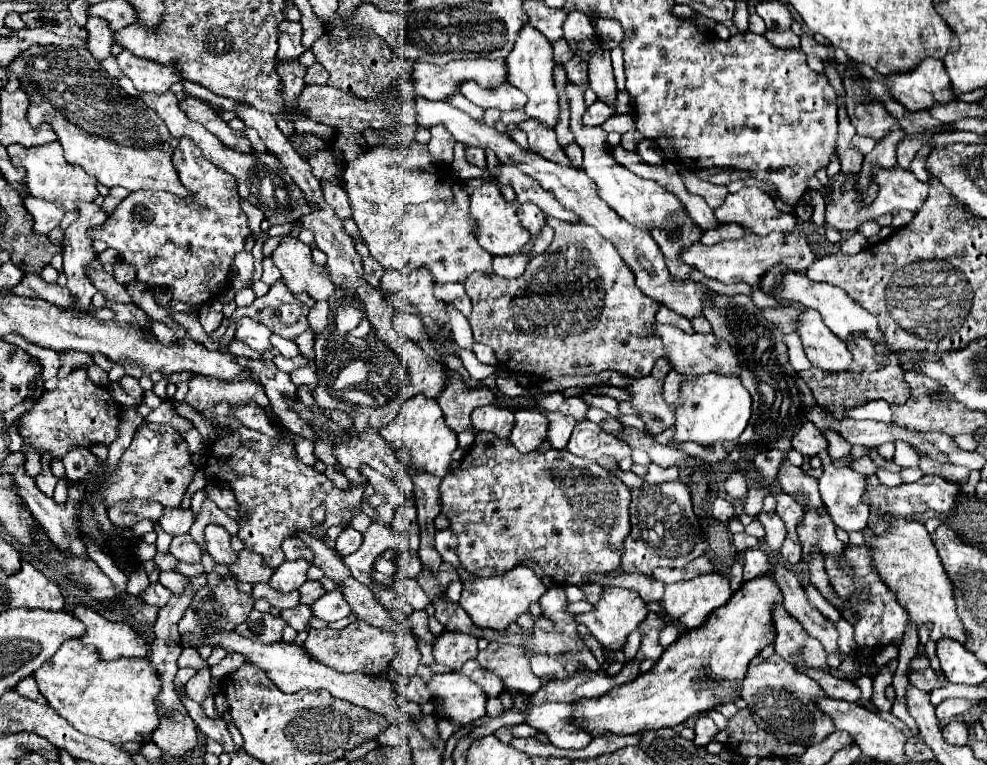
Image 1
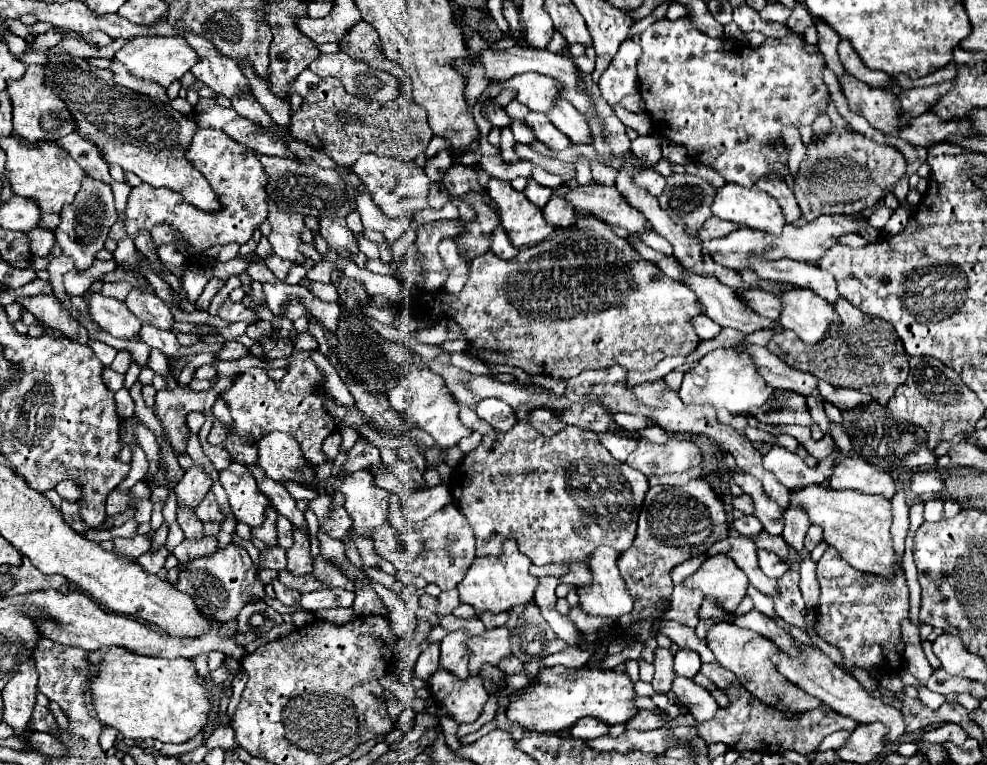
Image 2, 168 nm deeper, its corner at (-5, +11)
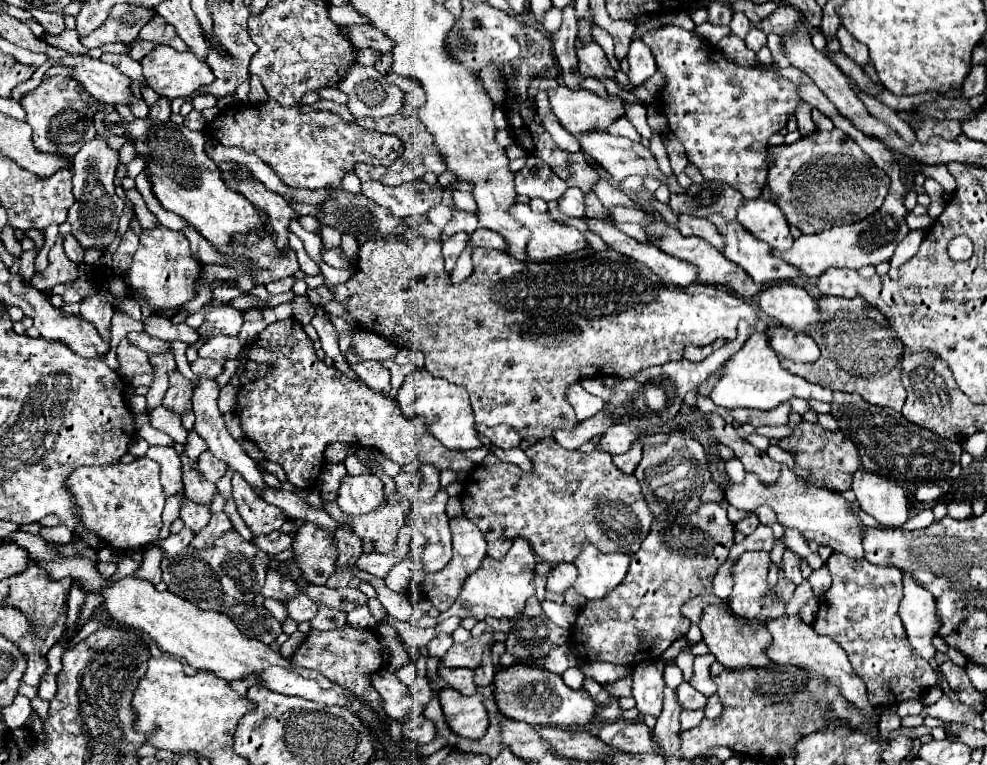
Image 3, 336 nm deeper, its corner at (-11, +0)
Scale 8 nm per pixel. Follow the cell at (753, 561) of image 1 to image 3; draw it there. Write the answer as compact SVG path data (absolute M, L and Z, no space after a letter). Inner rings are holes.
M786 550L784 552L784 560L782 560L782 564L784 564L784 574L786 574L786 578L788 580L792 580L794 584L802 584L802 574L800 574L800 556L796 554L796 552L792 552L792 550Z

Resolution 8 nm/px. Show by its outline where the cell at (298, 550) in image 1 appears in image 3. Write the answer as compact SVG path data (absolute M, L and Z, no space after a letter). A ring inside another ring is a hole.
M280 530L270 532L266 536L254 536L252 542L256 544L256 548L264 550L270 556L276 556L276 554L292 548L292 536L286 532L280 532Z

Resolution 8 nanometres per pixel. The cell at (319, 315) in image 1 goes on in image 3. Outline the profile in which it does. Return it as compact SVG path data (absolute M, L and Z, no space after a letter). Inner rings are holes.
M323 227L321 229L321 240L324 248L336 248L341 243L341 233L334 227Z

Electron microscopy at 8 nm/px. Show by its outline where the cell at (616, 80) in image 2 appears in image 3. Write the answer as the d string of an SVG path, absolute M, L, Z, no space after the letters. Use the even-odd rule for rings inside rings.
M636 38L636 40L630 44L628 64L630 64L628 78L630 78L634 84L644 84L644 82L656 72L654 54L652 54L650 46L646 46L640 38Z

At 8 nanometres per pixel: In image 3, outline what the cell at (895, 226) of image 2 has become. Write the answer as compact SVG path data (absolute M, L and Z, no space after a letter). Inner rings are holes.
M912 230L912 232L896 246L896 252L894 252L892 260L890 260L890 272L888 272L890 278L896 278L896 276L898 276L900 260L902 260L902 262L904 262L904 260L910 260L910 258L918 252L918 248L920 248L924 236L924 230Z

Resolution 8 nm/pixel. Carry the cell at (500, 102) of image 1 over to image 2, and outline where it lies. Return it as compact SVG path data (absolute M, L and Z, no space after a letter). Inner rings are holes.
M538 73L510 77L504 83L500 83L500 89L516 91L514 99L532 111L546 111L550 107L550 101L558 97L558 85L554 85L550 77L542 77Z

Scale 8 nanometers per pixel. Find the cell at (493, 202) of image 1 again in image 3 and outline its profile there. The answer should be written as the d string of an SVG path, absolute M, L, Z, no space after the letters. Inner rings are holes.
M516 204L512 208L512 216L532 232L528 256L534 262L544 262L588 248L588 240L582 232L552 220L549 213L535 214L528 204Z

